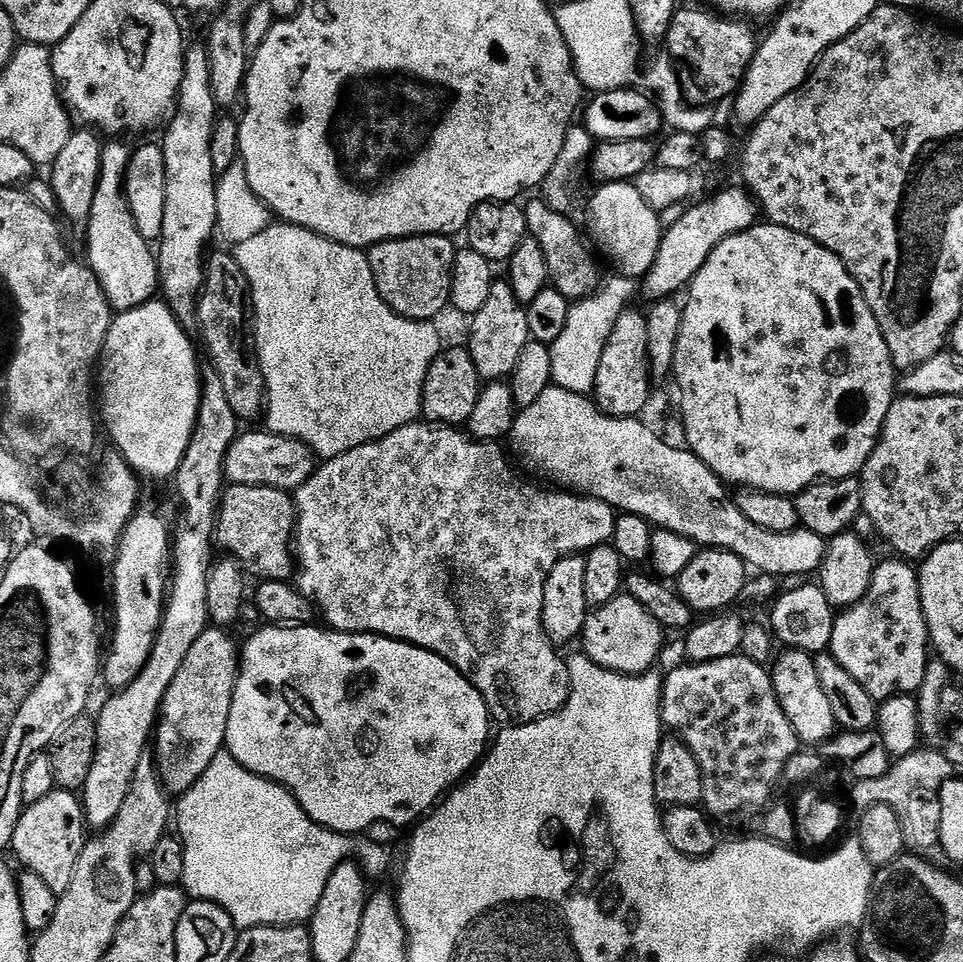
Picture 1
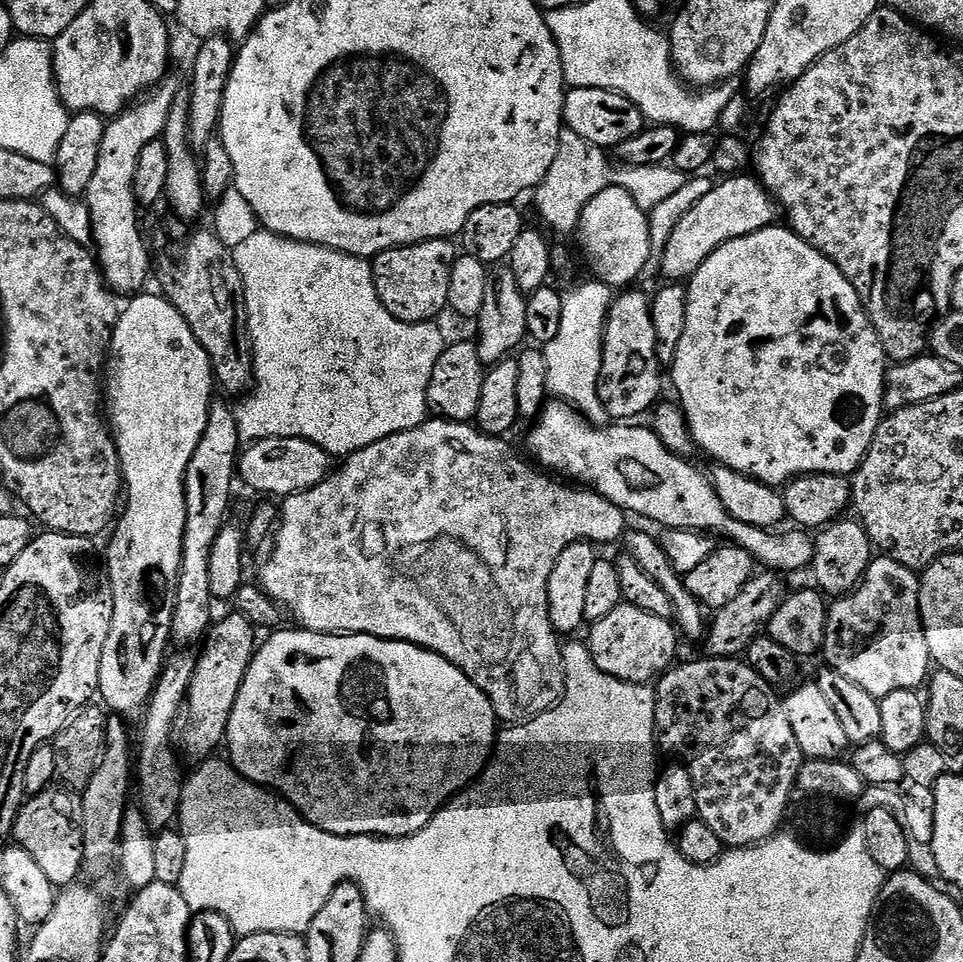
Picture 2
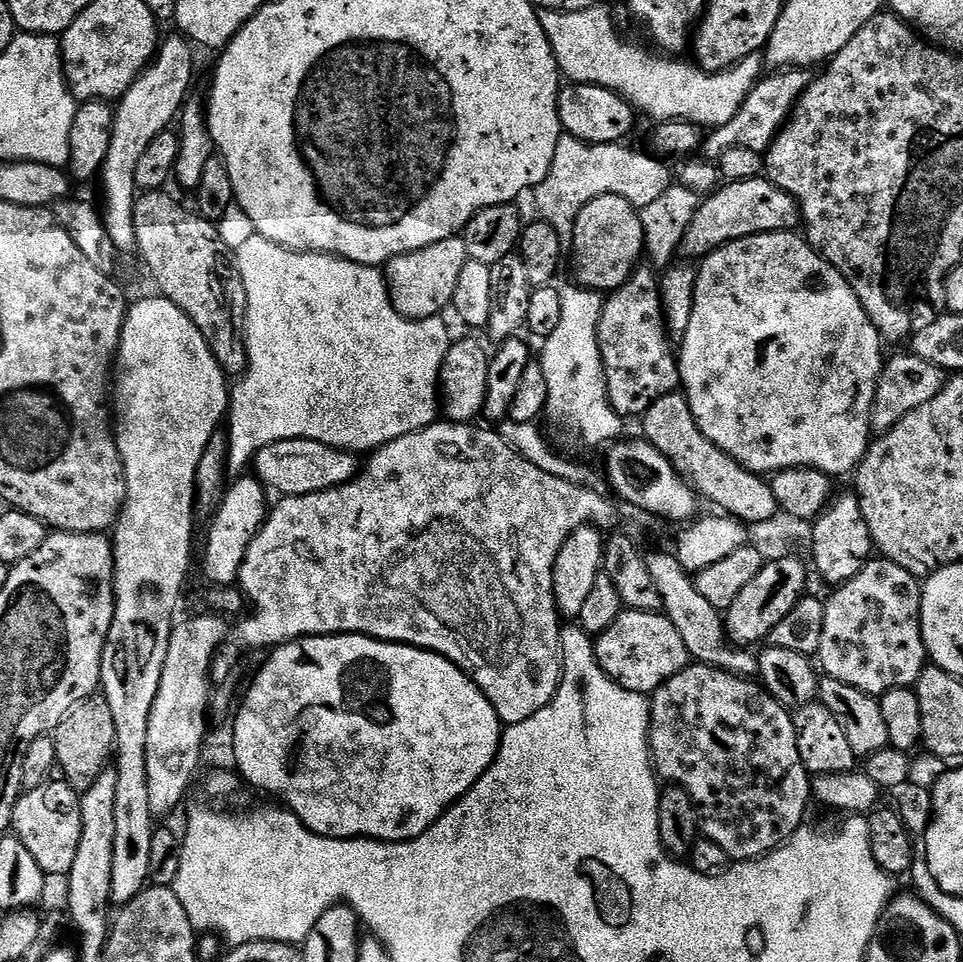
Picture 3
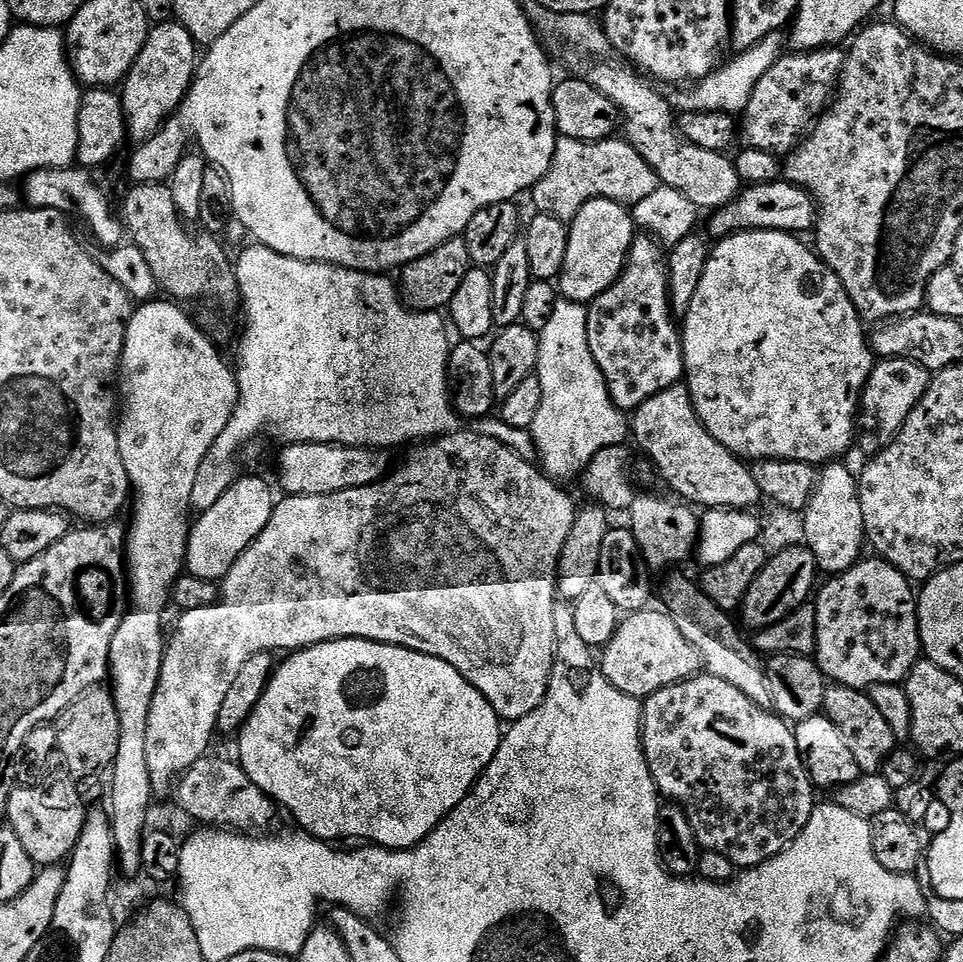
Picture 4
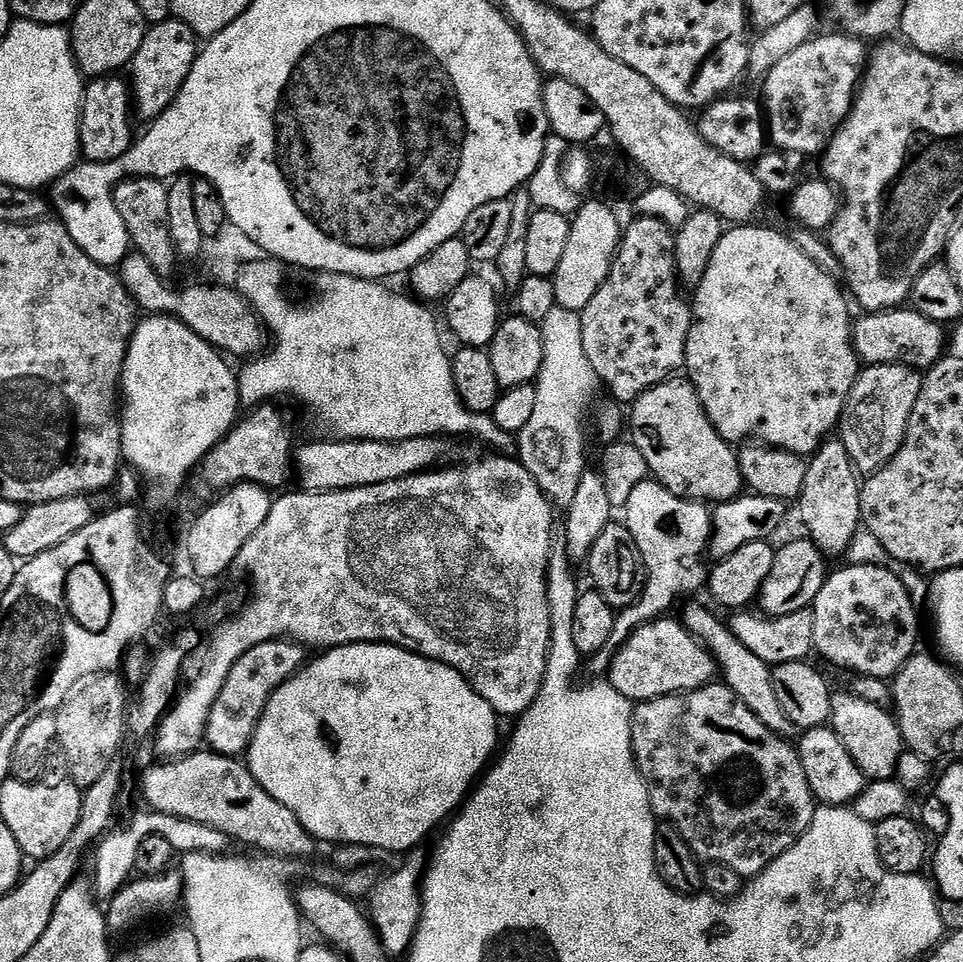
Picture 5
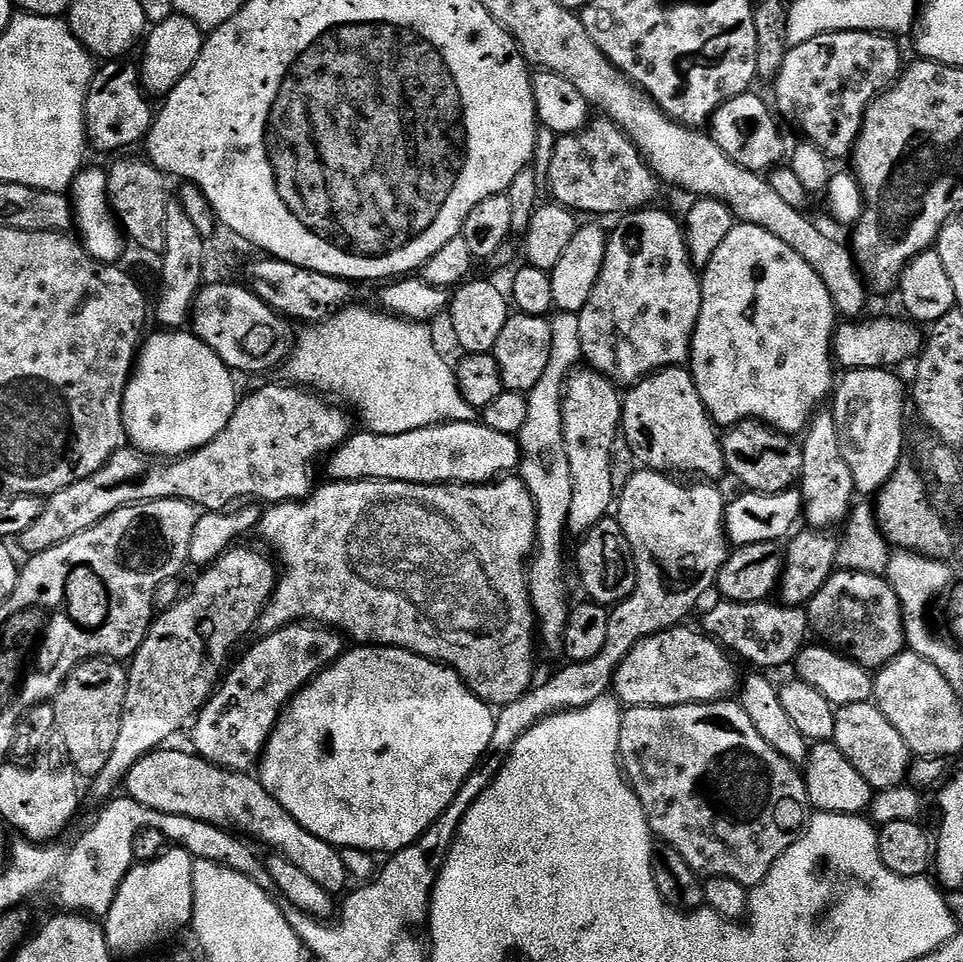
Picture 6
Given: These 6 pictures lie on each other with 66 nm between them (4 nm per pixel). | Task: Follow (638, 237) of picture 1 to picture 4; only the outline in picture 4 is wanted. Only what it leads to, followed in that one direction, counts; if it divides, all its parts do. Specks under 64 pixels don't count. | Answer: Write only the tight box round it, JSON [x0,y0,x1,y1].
[558,199,638,304]

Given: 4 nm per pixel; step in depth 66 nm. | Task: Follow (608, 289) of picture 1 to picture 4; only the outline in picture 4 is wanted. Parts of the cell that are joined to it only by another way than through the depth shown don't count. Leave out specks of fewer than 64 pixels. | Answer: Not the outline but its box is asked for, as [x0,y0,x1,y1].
[532,299,630,482]

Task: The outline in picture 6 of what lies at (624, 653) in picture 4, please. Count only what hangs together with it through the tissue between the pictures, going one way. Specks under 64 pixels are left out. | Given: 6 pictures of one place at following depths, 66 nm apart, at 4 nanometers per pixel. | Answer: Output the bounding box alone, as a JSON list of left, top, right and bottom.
[612,626,738,708]

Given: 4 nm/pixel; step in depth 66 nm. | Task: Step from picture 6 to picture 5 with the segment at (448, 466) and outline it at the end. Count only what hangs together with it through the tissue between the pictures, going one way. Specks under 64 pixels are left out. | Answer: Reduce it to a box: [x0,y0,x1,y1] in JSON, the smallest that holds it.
[294,436,448,492]

